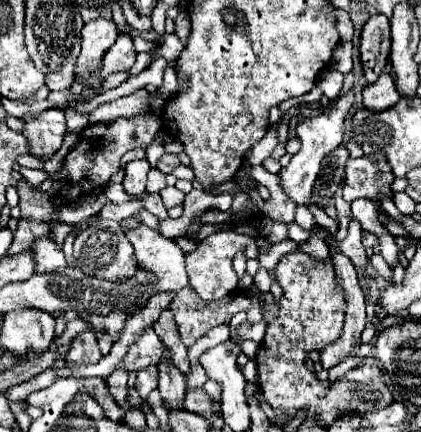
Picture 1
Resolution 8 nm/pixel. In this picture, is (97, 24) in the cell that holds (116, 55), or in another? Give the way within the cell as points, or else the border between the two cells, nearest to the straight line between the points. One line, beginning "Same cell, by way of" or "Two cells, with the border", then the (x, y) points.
Two cells, with the border (101, 82), (93, 78), (92, 74), (101, 65), (103, 54), (106, 54), (106, 51), (114, 45), (119, 32)

